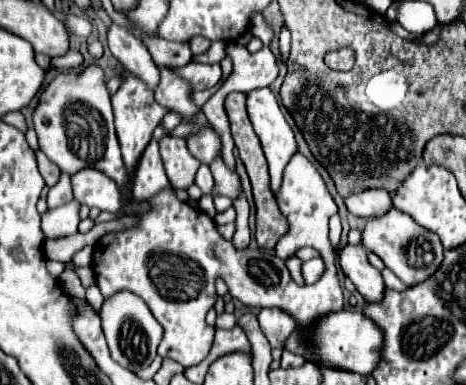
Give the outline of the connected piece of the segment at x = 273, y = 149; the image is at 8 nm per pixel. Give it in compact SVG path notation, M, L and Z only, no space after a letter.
M259 88L259 90L251 90L247 92L247 112L251 118L251 124L261 140L265 158L269 162L269 174L271 174L271 188L273 192L277 192L279 184L281 184L281 176L283 176L283 168L287 166L287 162L293 158L293 154L297 152L297 140L295 134L291 130L291 126L287 124L281 106L275 98L275 94L271 92L271 88Z

